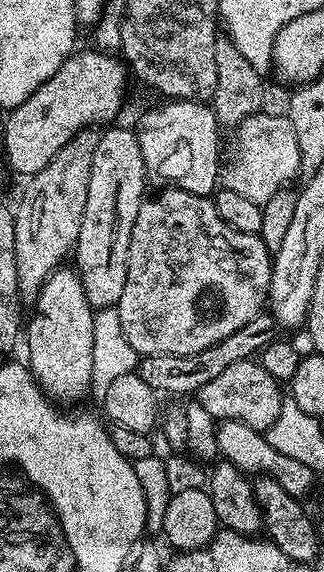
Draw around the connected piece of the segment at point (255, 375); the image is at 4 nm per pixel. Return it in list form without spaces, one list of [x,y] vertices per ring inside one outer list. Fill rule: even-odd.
[[[250,358],[243,362],[235,362],[235,366],[227,366],[227,370],[223,370],[223,374],[218,374],[213,381],[207,382],[207,386],[201,388],[199,399],[201,399],[202,406],[205,407],[206,414],[214,416],[214,421],[238,420],[252,428],[268,430],[275,422],[275,418],[279,418],[283,388],[275,378],[271,378],[271,374],[267,374],[267,370],[263,370],[260,362]]]

